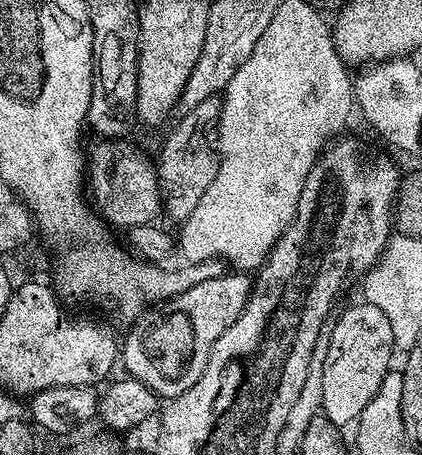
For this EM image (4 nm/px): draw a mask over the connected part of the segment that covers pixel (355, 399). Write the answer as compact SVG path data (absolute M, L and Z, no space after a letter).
M359 301L354 307L349 307L337 319L337 324L329 331L329 348L327 361L323 361L323 401L321 411L334 425L342 429L347 425L356 424L357 418L367 409L367 401L375 397L383 377L391 369L389 363L395 355L391 326L382 311L366 301Z

